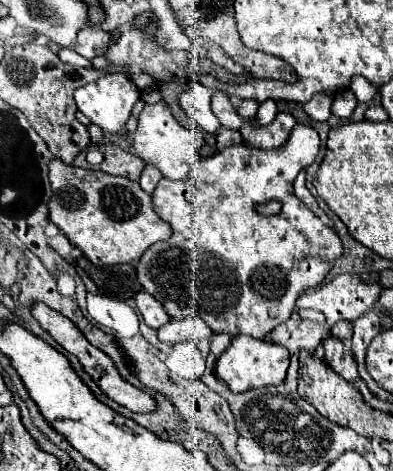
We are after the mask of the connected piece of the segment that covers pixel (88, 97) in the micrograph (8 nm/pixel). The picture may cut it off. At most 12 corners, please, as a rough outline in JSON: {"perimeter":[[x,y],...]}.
{"perimeter":[[122,73],[76,89],[78,109],[102,129],[104,143],[128,135],[140,99]]}

